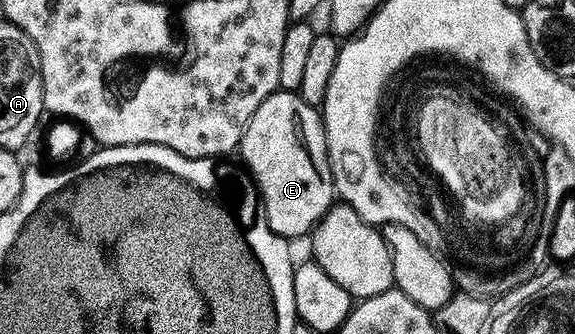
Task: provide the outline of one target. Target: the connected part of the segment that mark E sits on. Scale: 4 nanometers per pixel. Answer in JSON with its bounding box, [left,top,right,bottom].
[240,90,336,242]

